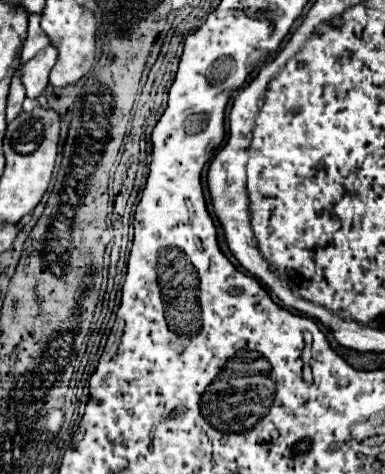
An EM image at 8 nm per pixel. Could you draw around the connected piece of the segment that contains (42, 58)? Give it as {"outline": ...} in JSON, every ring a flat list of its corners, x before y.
{"outline":[[46,46,32,60,22,66,22,84,26,88,26,96,36,100,44,88,48,86,48,74,54,68,58,58,58,50,54,46]]}

